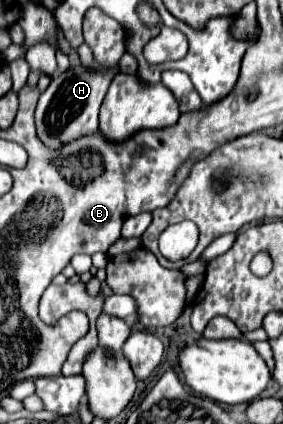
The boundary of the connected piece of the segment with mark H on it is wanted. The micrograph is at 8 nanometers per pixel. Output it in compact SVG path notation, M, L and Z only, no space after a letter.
M75 65L53 77L51 85L43 91L35 111L37 135L41 137L41 141L51 149L59 149L63 143L95 133L99 129L99 107L103 103L103 97L107 93L113 75L117 73L119 73L119 65L113 67Z

